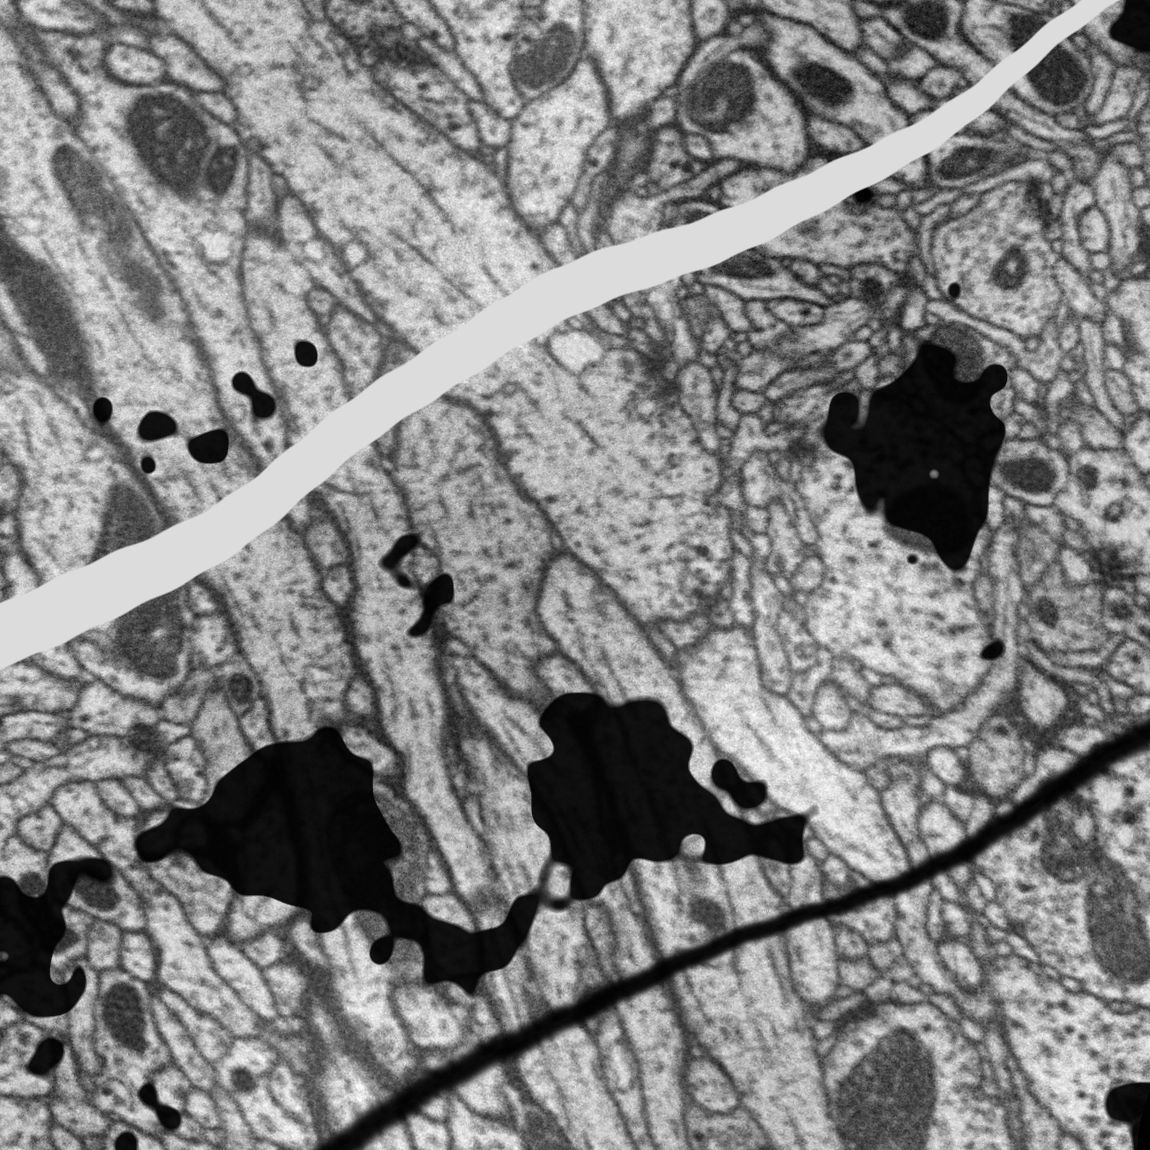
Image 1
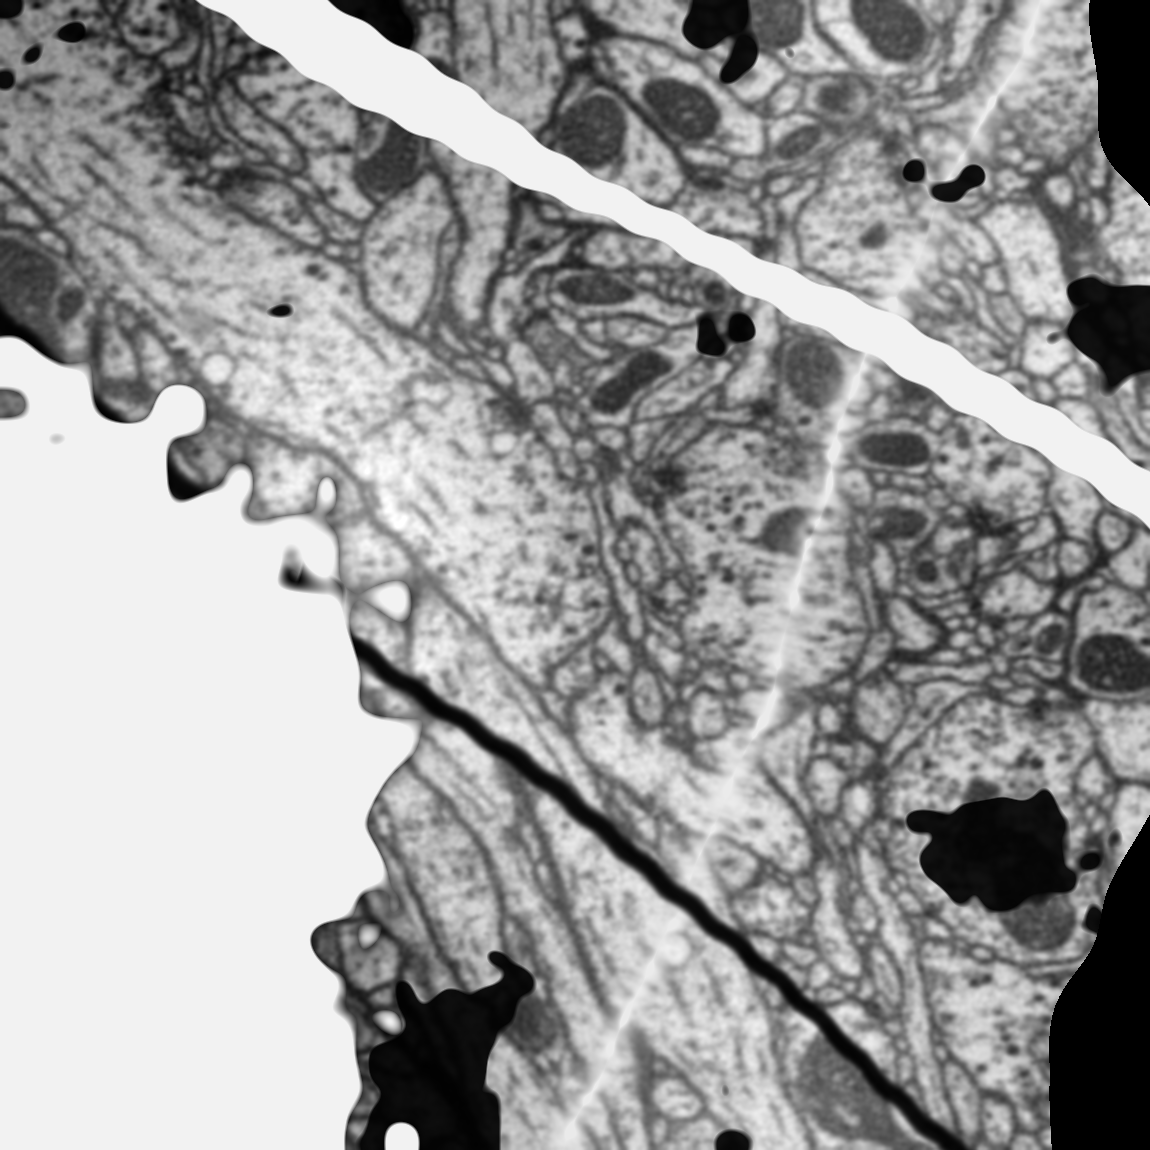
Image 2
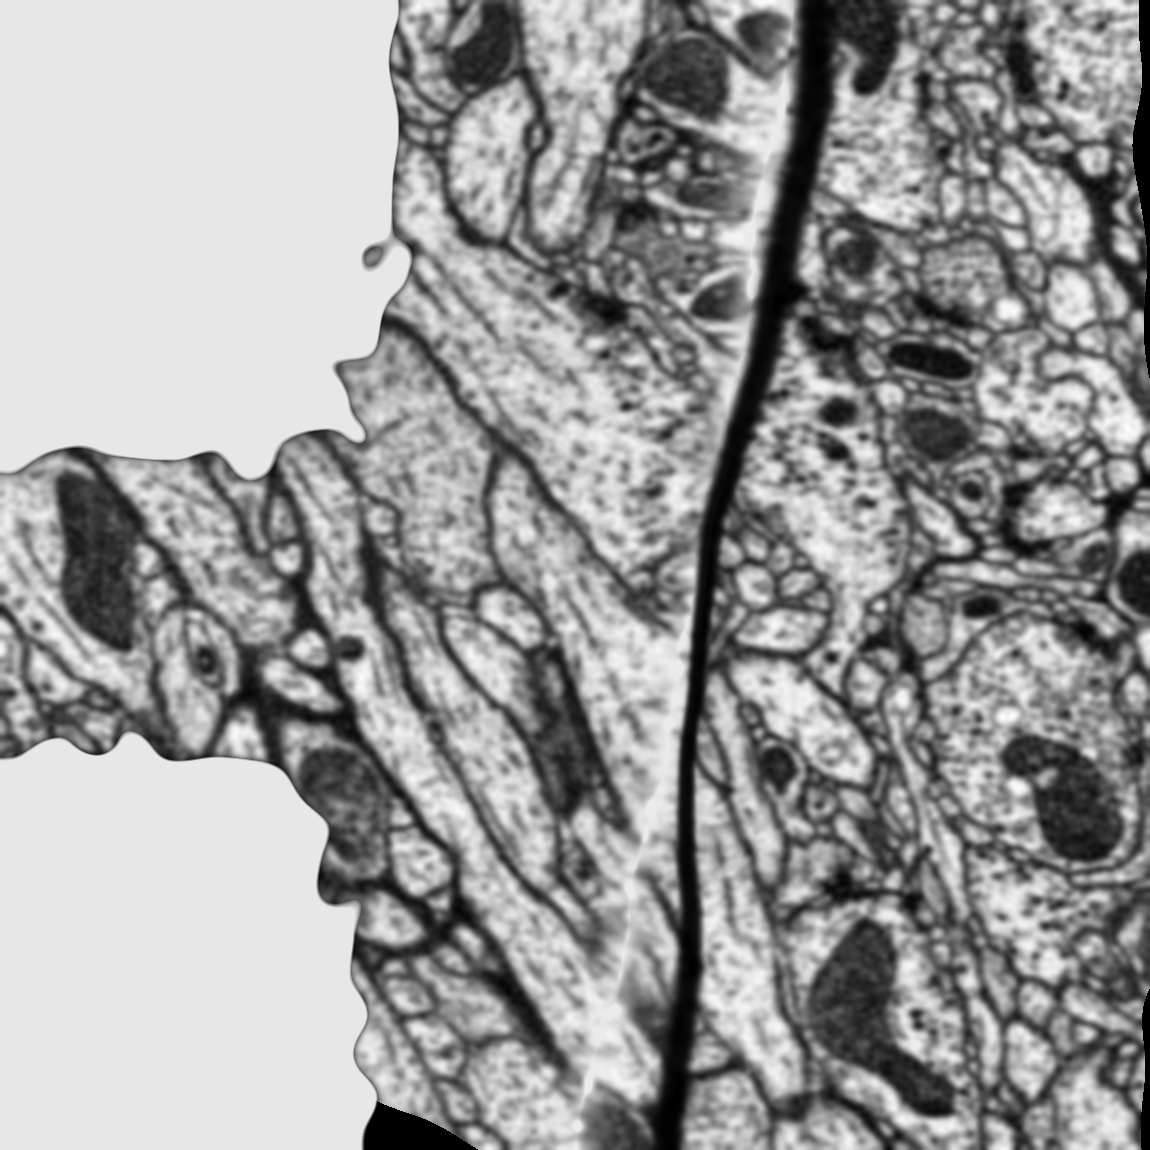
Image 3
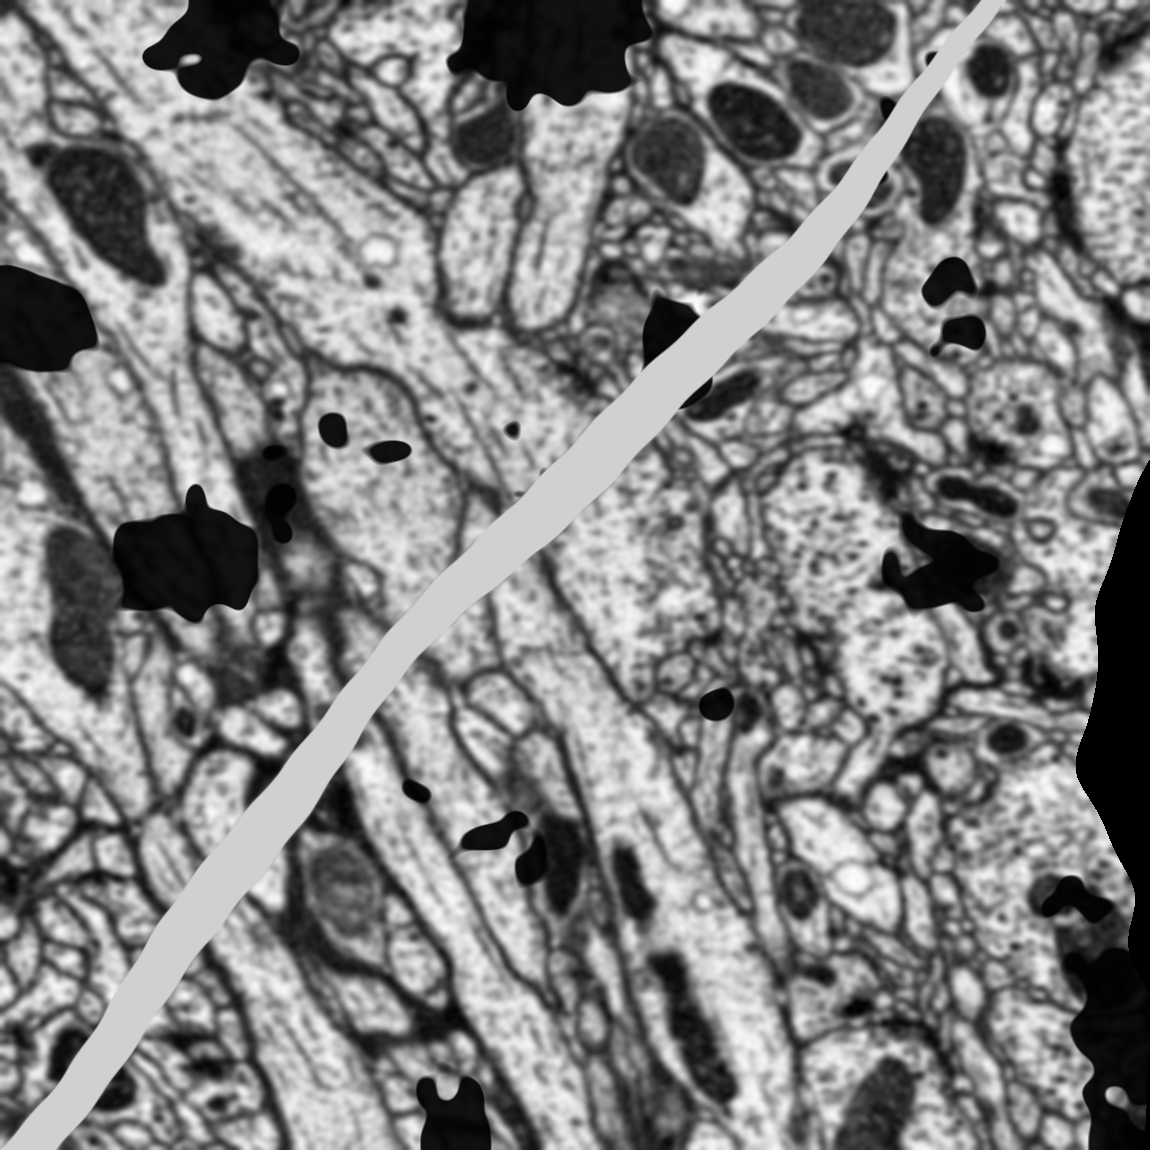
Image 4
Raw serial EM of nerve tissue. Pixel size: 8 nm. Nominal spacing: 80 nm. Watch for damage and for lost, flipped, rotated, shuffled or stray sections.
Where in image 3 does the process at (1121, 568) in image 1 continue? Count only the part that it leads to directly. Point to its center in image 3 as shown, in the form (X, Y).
(1043, 415)

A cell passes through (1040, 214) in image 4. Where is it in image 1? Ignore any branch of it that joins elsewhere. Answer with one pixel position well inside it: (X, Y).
(1094, 229)

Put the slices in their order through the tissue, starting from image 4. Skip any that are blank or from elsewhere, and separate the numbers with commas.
4, 3, 2, 1

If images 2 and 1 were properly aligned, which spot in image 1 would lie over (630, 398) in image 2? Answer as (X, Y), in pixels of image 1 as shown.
(776, 373)

